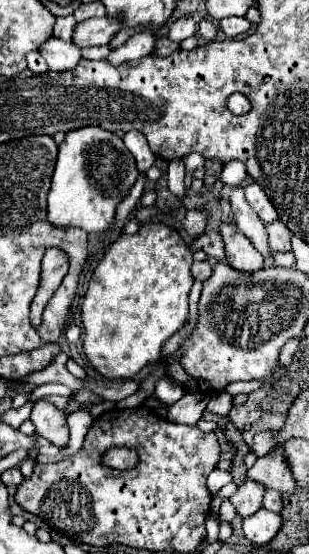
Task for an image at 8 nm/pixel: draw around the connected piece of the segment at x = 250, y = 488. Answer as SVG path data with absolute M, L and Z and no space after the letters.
M245 480L239 486L239 490L231 496L231 504L235 506L235 510L241 518L249 518L251 514L255 514L261 508L263 492L265 492L265 488L261 488L259 484Z

